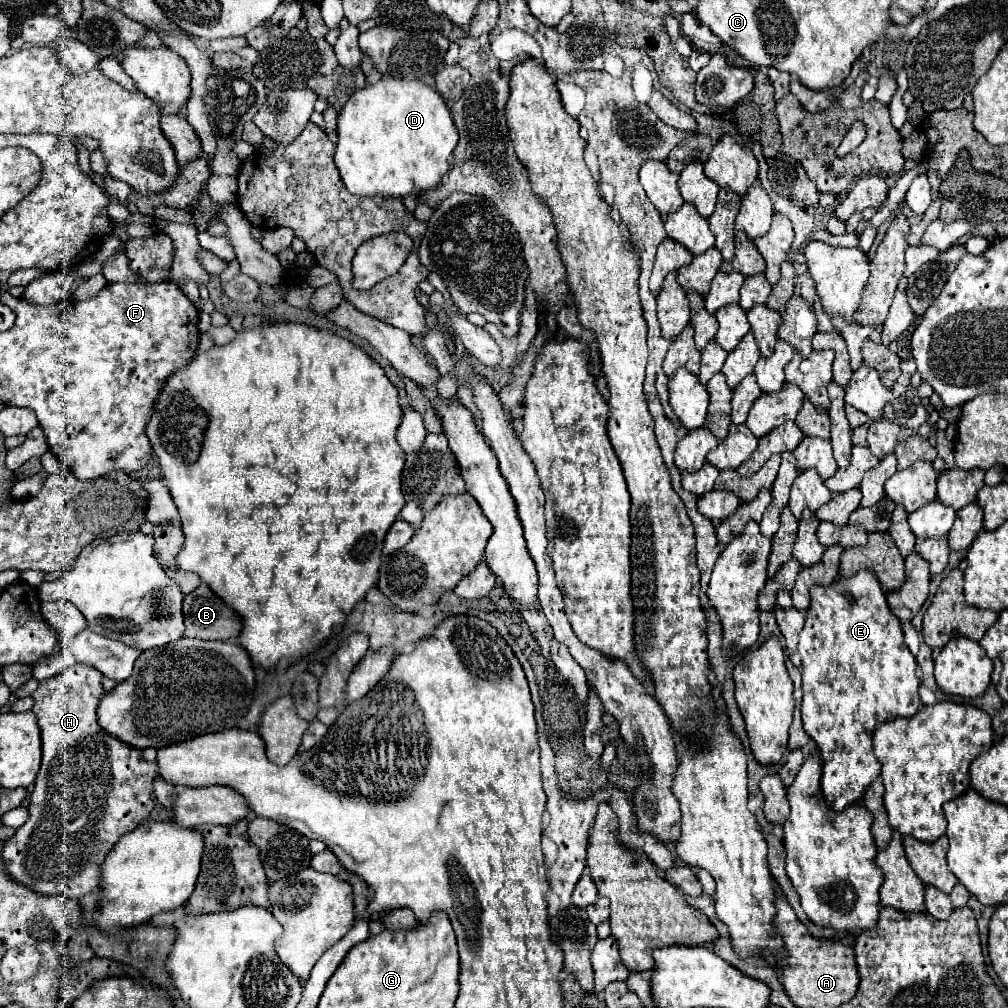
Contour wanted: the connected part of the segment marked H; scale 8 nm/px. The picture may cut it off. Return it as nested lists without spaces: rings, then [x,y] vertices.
[[[74,665],[52,679],[40,681],[40,687],[32,693],[32,713],[38,717],[42,729],[42,767],[28,807],[30,817],[6,841],[2,859],[8,877],[38,895],[66,895],[80,899],[82,895],[98,891],[100,863],[112,851],[114,843],[142,825],[154,809],[152,779],[156,777],[156,763],[146,763],[138,749],[112,739],[96,721],[96,707],[104,695],[100,679],[100,671],[94,671],[88,665]]]

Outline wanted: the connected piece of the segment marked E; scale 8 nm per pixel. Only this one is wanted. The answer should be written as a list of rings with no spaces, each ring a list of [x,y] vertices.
[[[860,569],[844,577],[838,575],[830,585],[810,587],[810,607],[806,611],[806,625],[800,631],[802,657],[802,721],[804,731],[816,741],[822,759],[822,791],[828,807],[842,811],[856,803],[866,787],[880,775],[880,763],[872,747],[872,731],[878,723],[894,717],[912,717],[920,709],[916,659],[902,641],[902,627],[886,603],[874,571]]]

